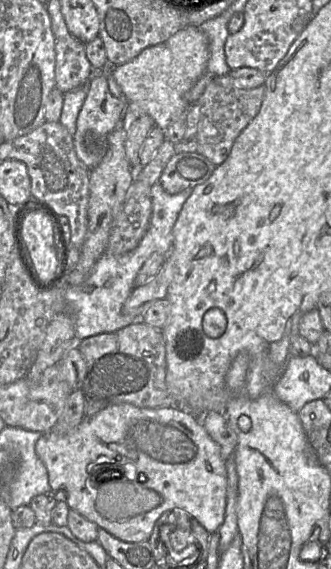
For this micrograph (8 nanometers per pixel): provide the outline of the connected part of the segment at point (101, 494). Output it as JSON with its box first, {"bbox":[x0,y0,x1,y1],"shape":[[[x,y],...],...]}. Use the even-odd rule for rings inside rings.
{"bbox":[35,404,227,542],"shape":[[[130,404],[111,405],[99,411],[92,417],[84,417],[82,422],[66,435],[57,435],[54,432],[43,433],[38,439],[35,451],[39,459],[47,468],[49,485],[53,494],[60,494],[71,510],[95,523],[99,528],[109,532],[114,537],[125,542],[148,541],[155,522],[166,511],[174,508],[185,510],[196,519],[210,534],[218,531],[225,518],[227,502],[227,472],[226,461],[221,458],[220,448],[196,418],[176,407],[139,408]],[[114,477],[114,490],[106,490],[104,479]]]}

